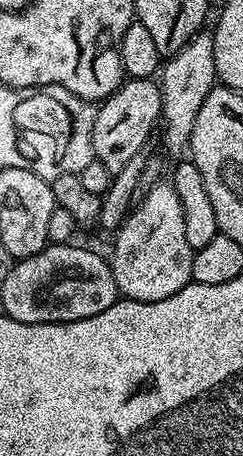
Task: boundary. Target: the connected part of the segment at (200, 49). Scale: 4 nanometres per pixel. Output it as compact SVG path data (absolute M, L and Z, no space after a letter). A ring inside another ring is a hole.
M201 31L182 47L174 56L163 62L162 72L158 77L160 95L164 99L162 110L162 127L164 125L164 141L168 145L187 146L190 135L194 131L194 119L206 95L217 84L216 68L214 67L214 43L211 32Z

